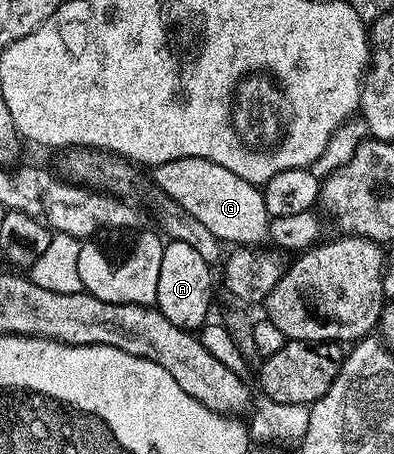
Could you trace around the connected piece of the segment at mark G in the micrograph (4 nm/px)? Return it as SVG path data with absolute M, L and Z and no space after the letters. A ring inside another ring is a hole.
M179 157L152 167L158 188L170 201L178 203L187 214L199 220L220 241L235 246L266 243L269 238L270 214L264 191L253 182L241 179L235 172L205 157Z

